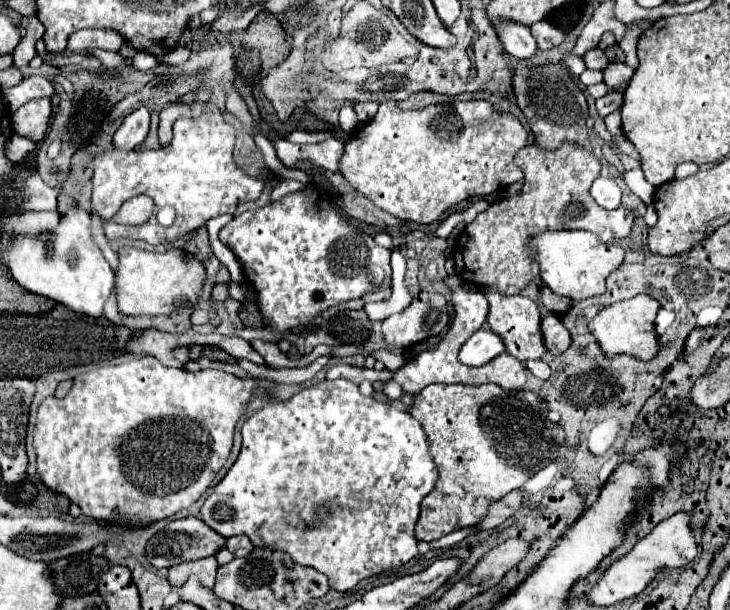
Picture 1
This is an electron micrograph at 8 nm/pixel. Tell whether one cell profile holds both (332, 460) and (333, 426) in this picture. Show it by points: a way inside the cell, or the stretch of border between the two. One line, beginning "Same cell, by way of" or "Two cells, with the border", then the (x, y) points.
Same cell, by way of (337, 443)

